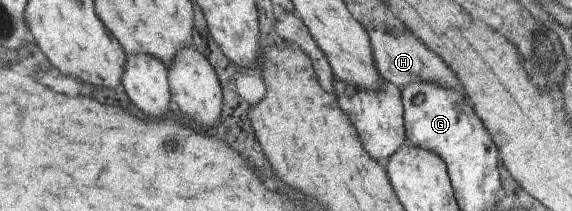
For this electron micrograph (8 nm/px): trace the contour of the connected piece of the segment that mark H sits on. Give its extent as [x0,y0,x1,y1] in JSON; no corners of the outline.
[366,27,462,90]

